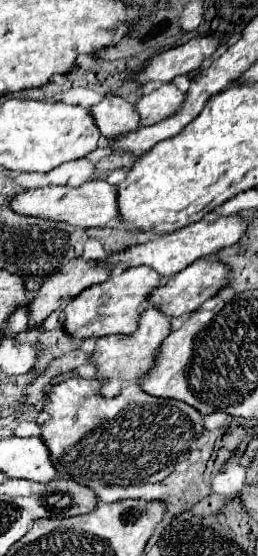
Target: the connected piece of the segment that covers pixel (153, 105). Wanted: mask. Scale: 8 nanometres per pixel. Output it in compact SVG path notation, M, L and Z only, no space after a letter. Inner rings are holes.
M163 84L151 94L143 96L135 104L135 112L139 114L141 126L151 126L175 114L175 110L183 104L183 100L185 100L185 94L179 92L175 84Z

